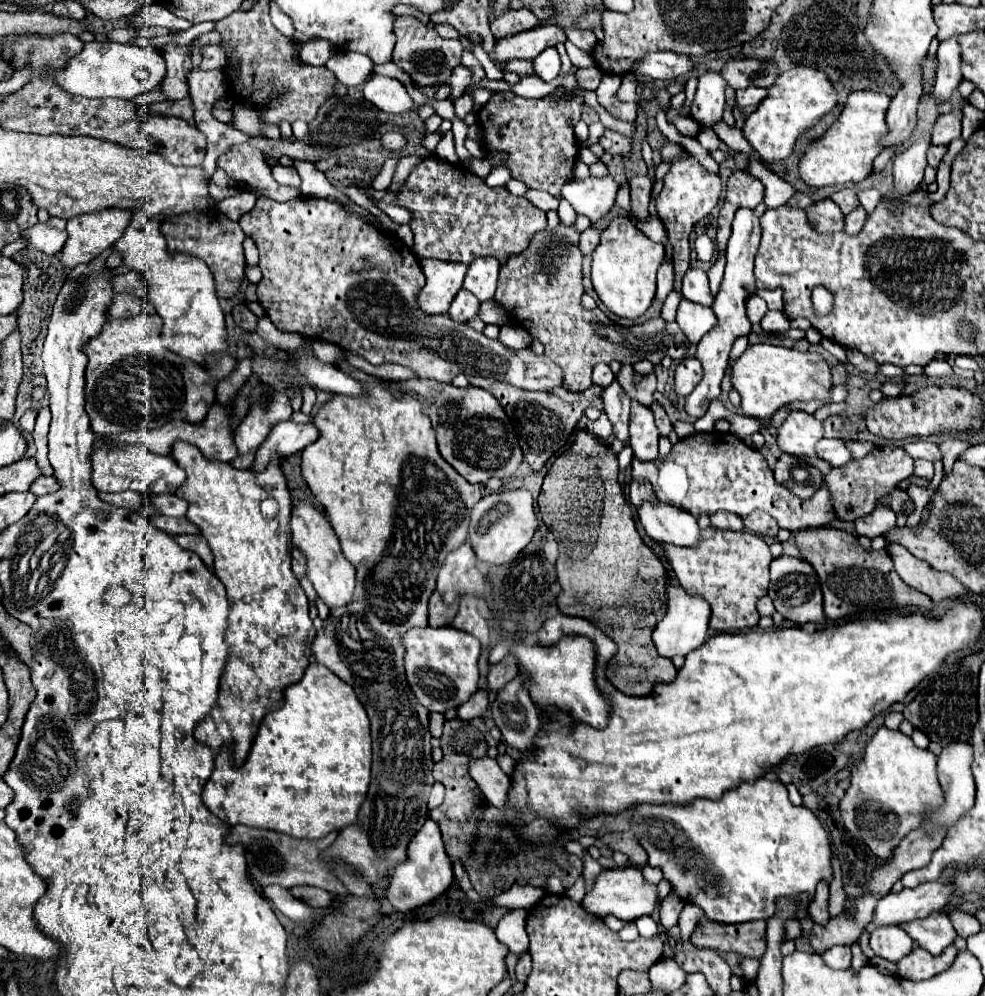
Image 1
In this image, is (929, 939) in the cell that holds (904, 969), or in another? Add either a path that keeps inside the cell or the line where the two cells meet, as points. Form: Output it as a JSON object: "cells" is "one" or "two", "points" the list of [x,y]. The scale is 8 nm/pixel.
{"cells":"two","points":[[916,945],[926,949],[932,955],[940,955],[940,953],[944,952],[944,949],[953,944]]}

